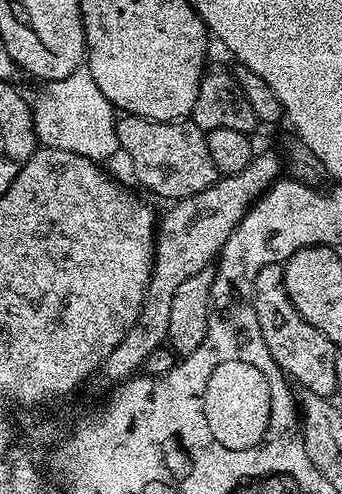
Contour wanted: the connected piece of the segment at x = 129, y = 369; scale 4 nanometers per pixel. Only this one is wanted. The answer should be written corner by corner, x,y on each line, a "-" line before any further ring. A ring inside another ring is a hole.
256,153
247,168
241,168
241,172
236,174
216,177
214,184
205,188
205,192
172,201
168,205
171,207
168,208
167,215
158,219
155,256
143,306
137,312
135,326
125,332
125,340
121,340
117,348
113,348
101,367
101,374
111,384
118,384
132,377
142,367
145,358
167,342
169,307
173,305
173,292
177,292
178,286
186,278
208,269
218,259
219,251
227,243
237,224
241,224
249,207
280,177
281,158
278,153
275,154

